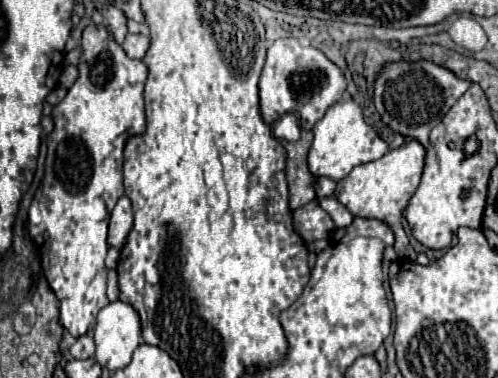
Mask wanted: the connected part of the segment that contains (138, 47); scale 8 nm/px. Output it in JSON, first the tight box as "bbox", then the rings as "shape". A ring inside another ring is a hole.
{"bbox":[122,34,150,58],"shape":[[[128,34],[122,48],[130,58],[144,58],[146,50],[150,46],[150,38],[144,34]]]}

